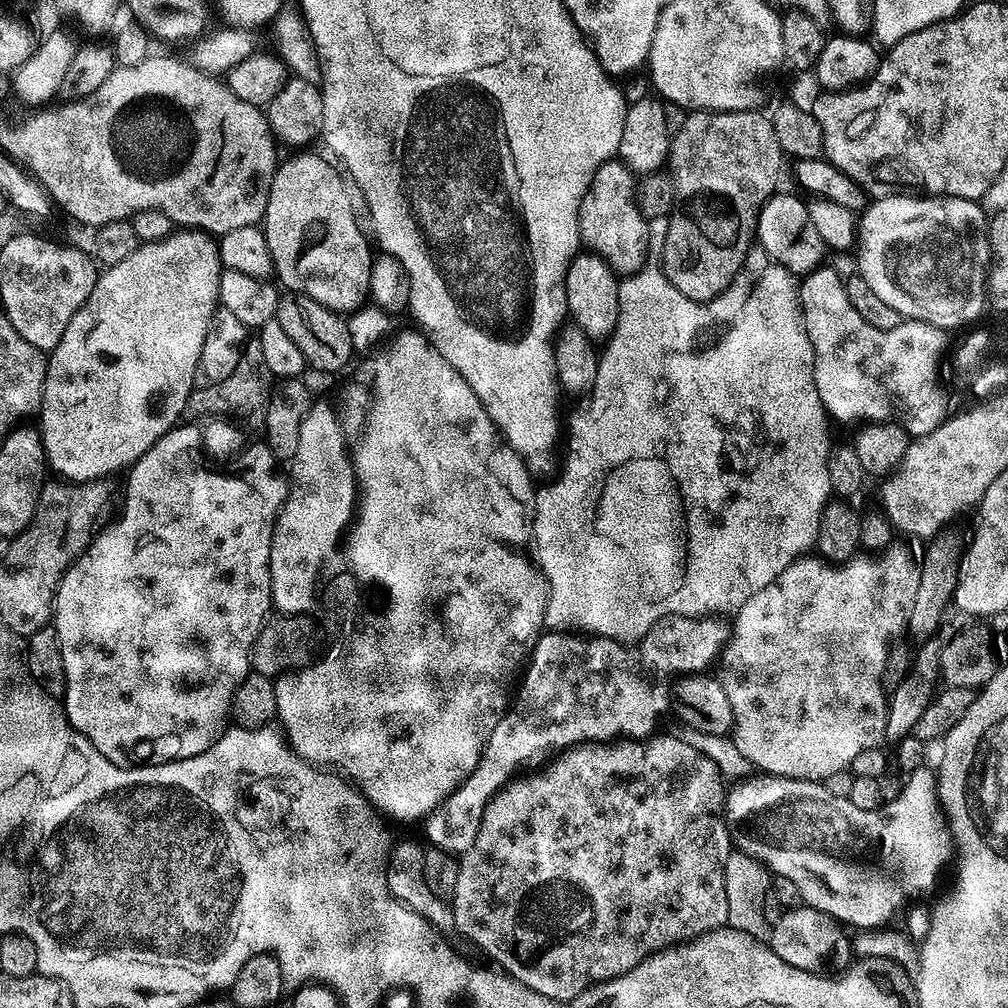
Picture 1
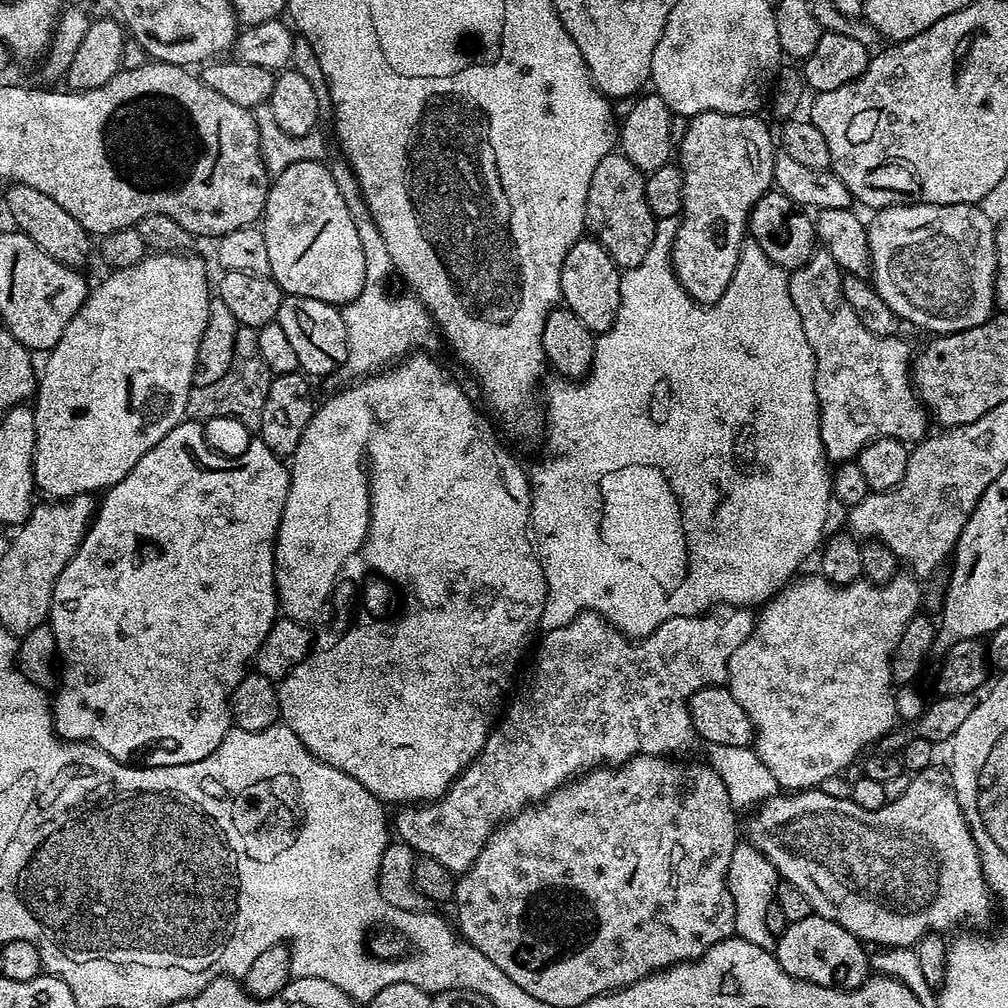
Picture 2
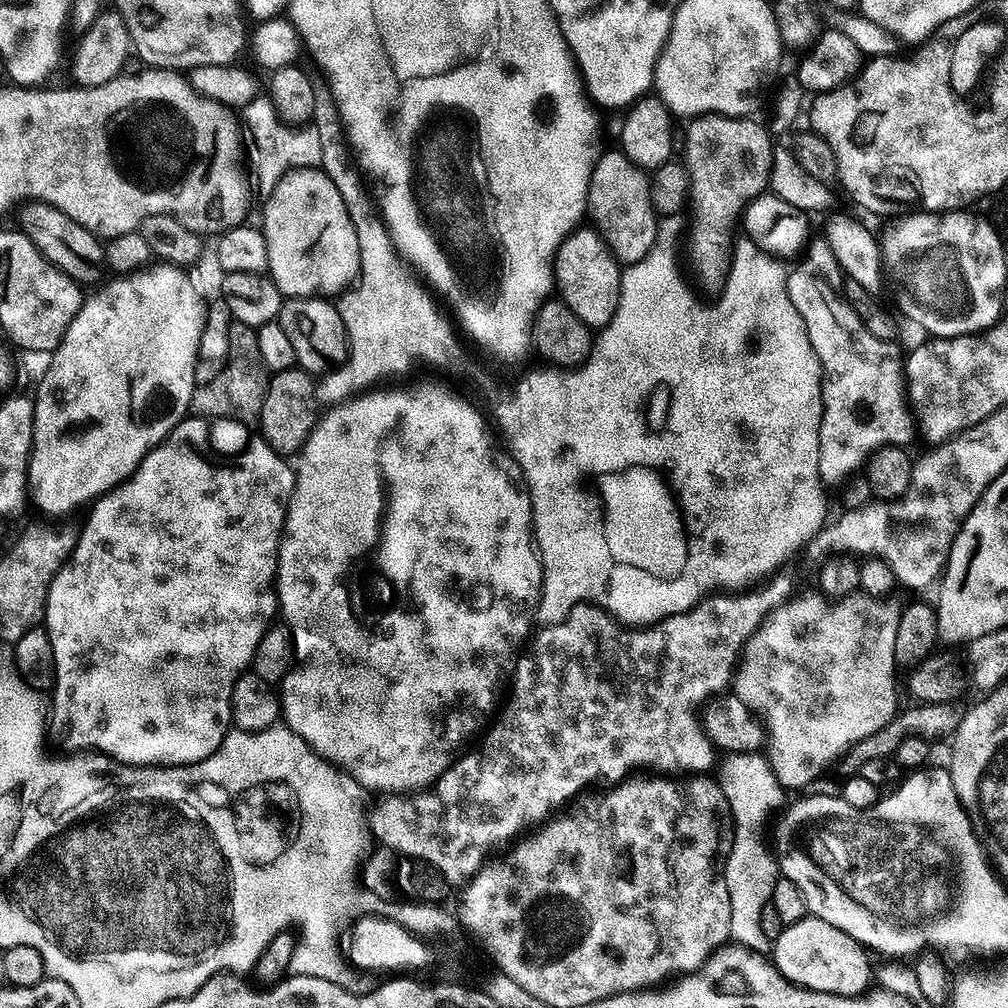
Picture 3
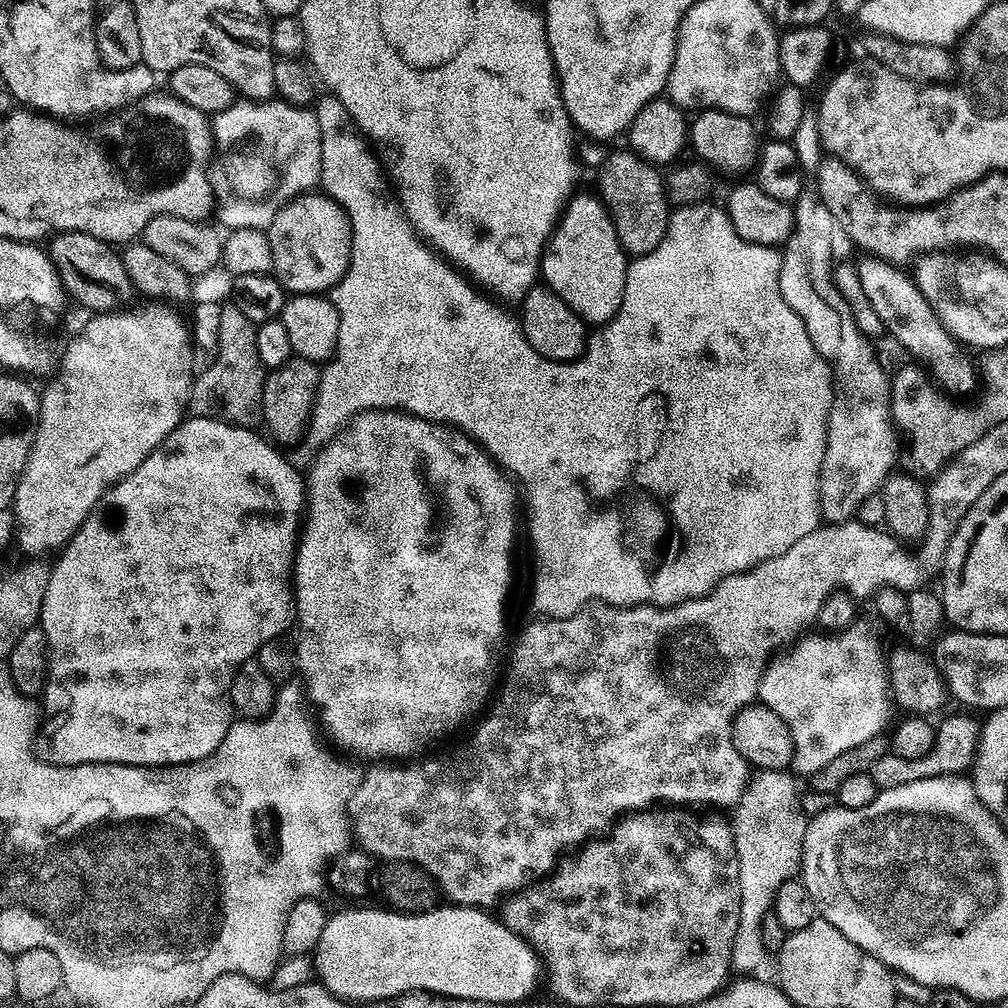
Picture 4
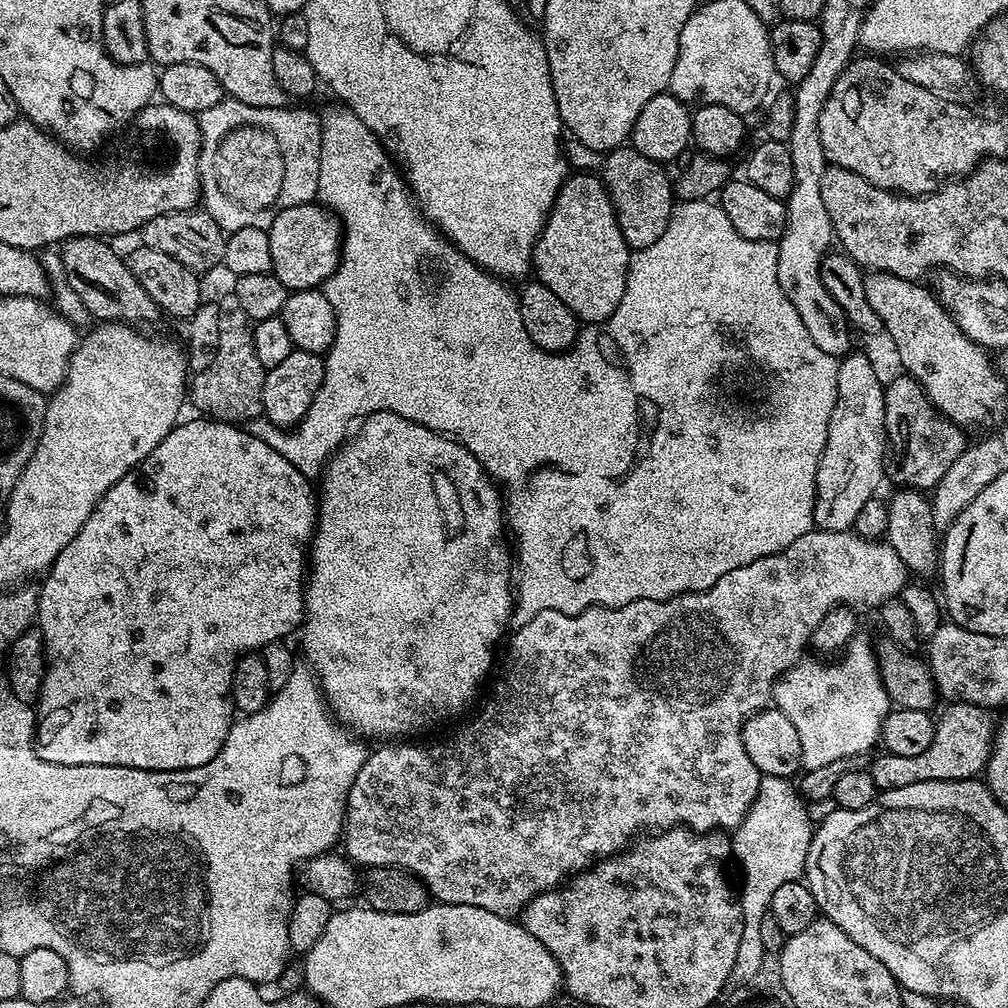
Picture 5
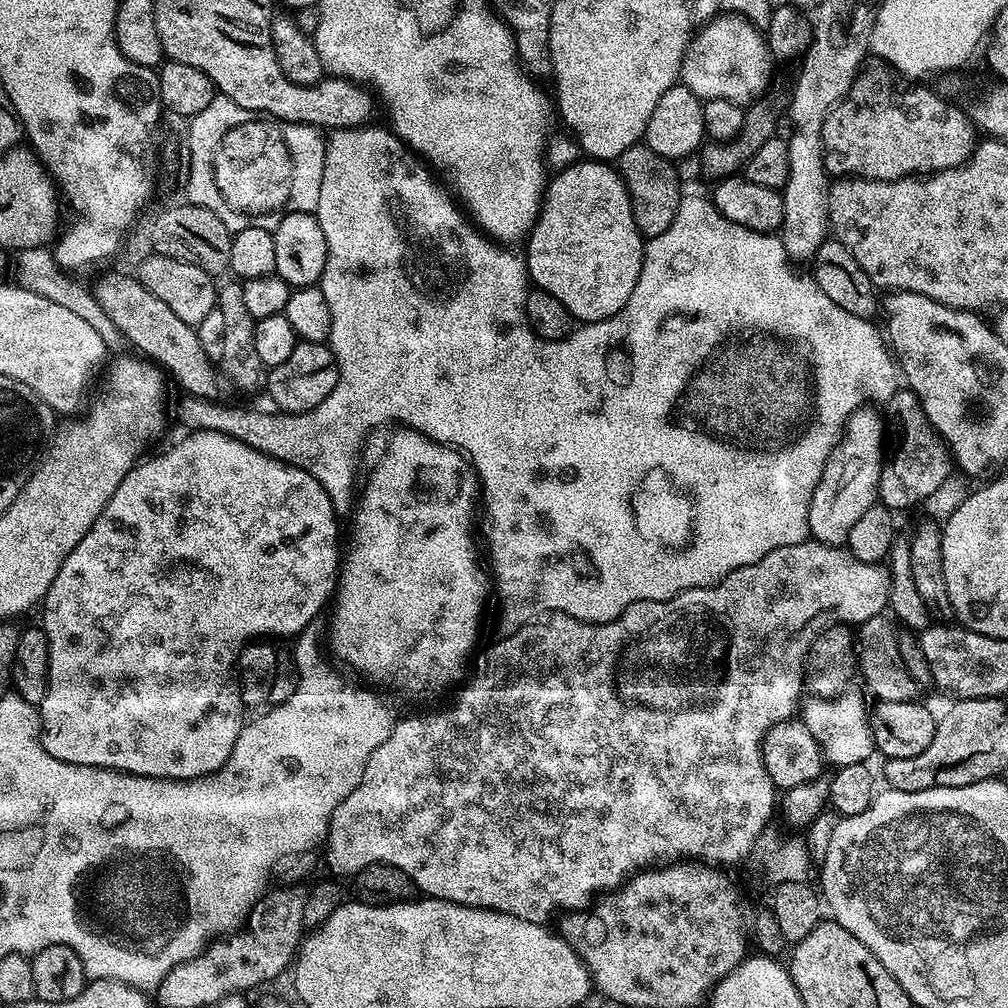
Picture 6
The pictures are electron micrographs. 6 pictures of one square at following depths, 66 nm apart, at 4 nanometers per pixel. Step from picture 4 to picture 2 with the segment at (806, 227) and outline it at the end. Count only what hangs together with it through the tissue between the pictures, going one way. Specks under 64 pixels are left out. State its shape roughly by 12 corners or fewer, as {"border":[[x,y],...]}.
{"border":[[832,256],[788,289],[816,359],[820,437],[848,462],[925,439],[913,356],[844,301]]}

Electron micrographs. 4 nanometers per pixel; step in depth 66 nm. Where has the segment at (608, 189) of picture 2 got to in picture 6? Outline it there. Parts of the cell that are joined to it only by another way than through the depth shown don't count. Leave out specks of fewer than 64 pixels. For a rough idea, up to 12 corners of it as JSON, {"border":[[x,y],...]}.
{"border":[[641,142],[618,171],[641,236],[674,222],[682,199],[675,163]]}

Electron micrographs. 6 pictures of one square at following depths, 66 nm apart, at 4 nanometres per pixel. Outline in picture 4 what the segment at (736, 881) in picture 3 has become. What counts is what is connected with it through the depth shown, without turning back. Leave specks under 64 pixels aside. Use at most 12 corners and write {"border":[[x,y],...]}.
{"border":[[760,770],[731,817],[740,913],[732,968],[766,959],[762,918],[801,871],[793,773]]}

